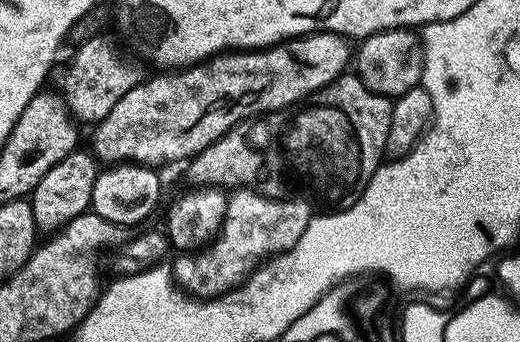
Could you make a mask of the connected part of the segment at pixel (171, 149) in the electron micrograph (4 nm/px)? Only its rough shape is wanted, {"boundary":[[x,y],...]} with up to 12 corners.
{"boundary":[[310,33],[137,80],[95,122],[100,163],[161,167],[341,76]]}

